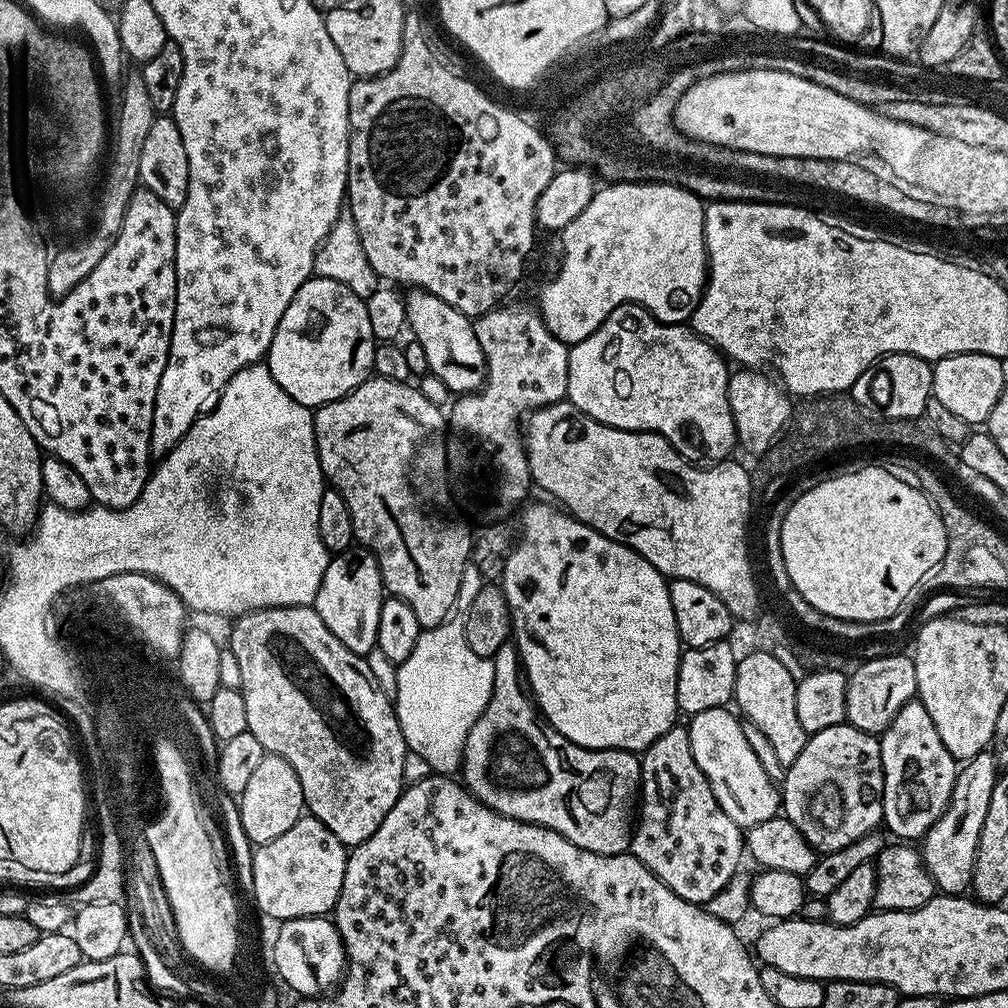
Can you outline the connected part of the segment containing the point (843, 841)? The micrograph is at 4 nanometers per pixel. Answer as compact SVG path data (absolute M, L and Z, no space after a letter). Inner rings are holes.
M850 723L830 726L809 735L806 746L792 764L787 765L782 781L782 812L810 842L817 853L833 852L858 842L867 832L873 831L884 819L884 771L880 757L880 741L871 732L858 730Z

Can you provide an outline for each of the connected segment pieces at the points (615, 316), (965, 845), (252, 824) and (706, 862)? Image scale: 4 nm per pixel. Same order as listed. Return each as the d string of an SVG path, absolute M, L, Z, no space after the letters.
M623 304L618 306L582 342L571 345L568 350L568 394L567 401L573 404L580 412L584 412L590 418L602 422L606 426L614 426L622 430L631 432L656 432L662 438L666 438L676 447L676 451L689 462L724 462L729 459L732 451L737 451L738 441L736 438L736 427L734 426L734 414L730 410L730 398L728 397L728 377L730 368L726 363L725 357L717 349L713 348L707 340L696 332L692 331L687 323L682 324L663 324L660 320L655 320L639 304Z
M991 751L980 752L973 760L967 761L956 773L954 790L946 810L922 837L918 848L920 859L943 895L958 896L969 891L974 858L978 854L978 838L982 834L982 822L986 822L986 810L990 810L990 794L996 785L997 775L998 765Z
M265 754L254 775L249 779L246 790L242 790L238 797L242 830L253 846L266 842L274 842L274 838L286 834L294 822L298 822L305 815L302 782L298 782L298 774L294 774L294 766L286 762L286 758Z
M673 726L666 730L662 738L658 738L642 753L638 819L634 824L630 852L663 884L670 886L678 898L686 898L686 902L701 906L707 905L708 900L714 898L736 872L741 871L740 859L746 856L745 833L739 824L733 822L730 814L718 806L718 798L714 798L710 782L702 774L698 762L694 762L694 750L690 750L687 727Z

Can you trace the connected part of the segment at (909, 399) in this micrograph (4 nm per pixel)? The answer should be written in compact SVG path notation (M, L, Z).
M891 352L880 360L875 360L860 375L858 382L854 382L850 395L865 413L875 414L885 421L919 421L926 410L926 402L933 399L932 364L914 354Z

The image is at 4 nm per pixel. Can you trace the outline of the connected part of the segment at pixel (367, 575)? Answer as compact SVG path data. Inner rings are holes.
M353 546L329 559L326 574L322 574L322 586L318 586L314 607L318 618L326 622L330 634L334 634L346 650L354 650L354 654L367 657L376 647L378 614L382 614L385 599L378 558L368 548Z

